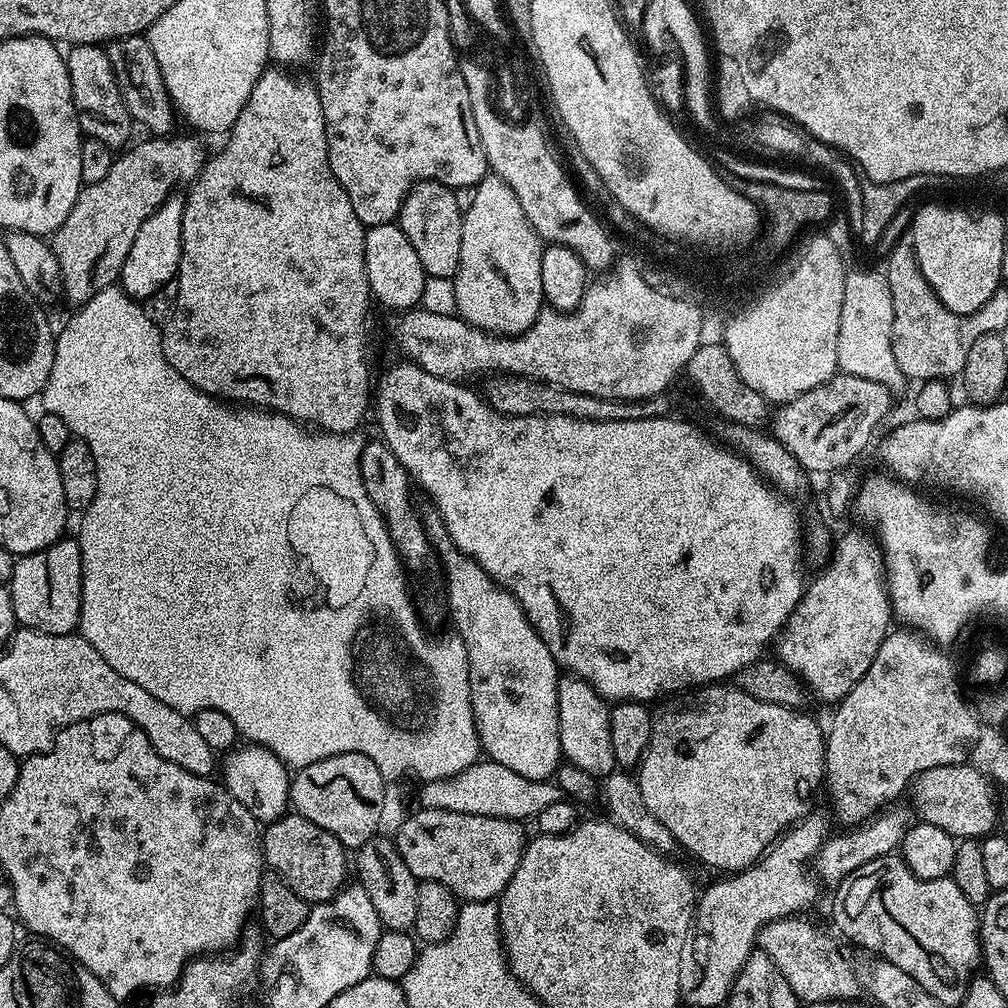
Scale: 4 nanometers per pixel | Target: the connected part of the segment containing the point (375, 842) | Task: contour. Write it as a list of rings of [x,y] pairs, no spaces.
[[[380,834],[373,837],[357,851],[357,879],[370,895],[374,908],[378,911],[381,925],[387,931],[409,931],[416,923],[419,881],[398,854],[395,841],[391,837],[383,836]]]

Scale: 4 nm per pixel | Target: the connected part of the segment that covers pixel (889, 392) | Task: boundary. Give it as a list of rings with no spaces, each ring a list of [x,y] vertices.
[[[840,372],[822,386],[779,405],[770,416],[770,432],[804,467],[805,473],[831,474],[852,466],[892,408],[893,389],[867,378]]]

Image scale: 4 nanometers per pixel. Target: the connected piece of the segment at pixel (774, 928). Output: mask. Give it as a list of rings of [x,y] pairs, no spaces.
[[[799,915],[789,916],[786,920],[775,920],[770,922],[763,930],[760,931],[760,938],[758,941],[759,951],[764,952],[768,955],[770,959],[774,962],[774,966],[778,966],[778,970],[782,970],[782,978],[786,978],[786,982],[790,982],[790,990],[794,990],[797,1000],[803,1002],[808,1006],[815,1006],[818,1002],[826,1002],[827,1000],[851,1000],[853,998],[859,997],[861,994],[860,986],[862,990],[862,976],[856,973],[856,968],[852,965],[852,960],[850,957],[844,953],[844,948],[831,936],[828,932],[823,932],[816,924],[811,924],[810,921],[804,920],[808,918],[801,918]]]

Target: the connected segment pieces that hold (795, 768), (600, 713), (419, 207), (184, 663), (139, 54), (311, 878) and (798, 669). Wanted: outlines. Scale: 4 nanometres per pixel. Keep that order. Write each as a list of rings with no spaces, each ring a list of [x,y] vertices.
[[[720,682],[697,687],[691,694],[677,695],[673,704],[666,705],[661,712],[657,711],[653,715],[652,737],[647,751],[644,752],[644,759],[638,765],[638,781],[646,810],[665,824],[679,845],[689,848],[704,863],[721,868],[721,873],[731,874],[741,872],[743,868],[749,868],[756,863],[793,824],[809,815],[808,803],[811,802],[816,787],[823,785],[826,780],[826,732],[823,727],[820,729],[820,724],[814,717],[807,716],[807,711],[783,708],[770,702],[758,702],[741,688],[724,687]]]
[[[561,679],[558,690],[558,718],[560,719],[560,750],[567,763],[586,770],[597,778],[611,775],[617,767],[614,746],[610,742],[610,704],[585,680]]]
[[[433,180],[413,184],[400,207],[398,223],[406,238],[410,238],[410,246],[418,250],[418,259],[428,276],[455,277],[462,246],[462,213],[455,201],[453,189]]]
[[[113,286],[106,290],[98,290],[94,298],[90,298],[85,304],[79,305],[76,312],[64,324],[64,329],[55,333],[56,349],[54,350],[54,366],[50,370],[50,378],[46,382],[42,393],[42,406],[44,412],[54,414],[66,422],[66,426],[71,430],[75,439],[86,442],[90,446],[90,454],[94,454],[94,466],[96,467],[96,485],[98,494],[94,494],[94,502],[90,502],[88,508],[83,509],[80,520],[80,553],[82,554],[82,602],[80,603],[80,627],[79,635],[84,637],[122,678],[130,678],[130,682],[142,686],[158,702],[166,702],[174,710],[185,714],[195,714],[202,710],[222,710],[234,722],[237,733],[244,736],[245,741],[261,748],[269,748],[279,760],[284,761],[289,769],[299,770],[310,766],[314,762],[322,762],[322,758],[334,758],[338,754],[366,754],[378,770],[382,770],[385,781],[400,780],[403,776],[417,776],[418,781],[427,782],[436,779],[450,779],[451,776],[458,775],[466,770],[482,756],[480,747],[480,735],[474,722],[474,710],[472,709],[472,698],[470,692],[470,662],[466,654],[466,646],[462,642],[459,634],[452,636],[427,636],[424,633],[425,625],[418,615],[418,609],[414,603],[413,593],[410,591],[410,580],[406,575],[406,569],[400,562],[400,556],[396,548],[392,545],[390,534],[384,525],[384,519],[380,517],[380,511],[372,504],[370,494],[362,482],[362,470],[358,459],[358,443],[356,436],[352,434],[341,434],[339,432],[325,432],[323,430],[302,430],[301,425],[283,416],[280,412],[269,412],[251,406],[229,406],[221,402],[214,396],[207,396],[202,390],[198,390],[170,362],[166,362],[166,354],[162,350],[162,332],[150,317],[148,317],[145,305],[141,301],[135,300],[133,296],[125,294],[123,288]]]
[[[143,35],[127,36],[121,40],[113,40],[106,48],[110,62],[116,71],[118,86],[124,95],[128,113],[133,121],[144,128],[149,128],[151,135],[164,138],[175,133],[178,113],[172,106],[172,99],[162,82],[162,70],[158,66],[158,58],[154,58],[154,50]]]
[[[285,814],[262,832],[264,838],[264,863],[275,875],[284,877],[296,894],[309,905],[331,900],[345,887],[348,876],[348,856],[344,844],[326,830],[314,826],[310,818],[299,814]]]
[[[867,531],[864,532],[848,532],[837,544],[835,541],[830,559],[823,565],[824,573],[813,584],[811,581],[805,587],[804,597],[789,614],[774,644],[779,663],[795,672],[810,689],[813,697],[821,696],[824,700],[832,700],[831,702],[838,702],[850,694],[850,690],[854,690],[862,674],[870,670],[870,662],[874,662],[878,646],[882,646],[894,624],[892,602],[888,598],[884,553],[879,543]]]

